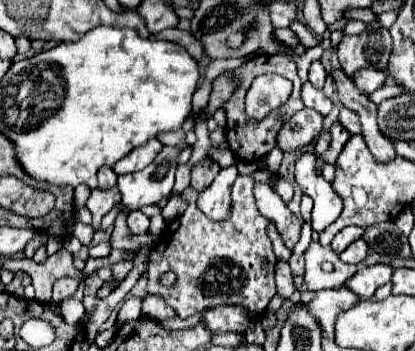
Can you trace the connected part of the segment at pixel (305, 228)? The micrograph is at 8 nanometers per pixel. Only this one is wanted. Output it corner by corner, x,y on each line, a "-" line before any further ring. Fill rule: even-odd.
304,222
301,228
300,239
292,250
293,254
303,254
306,248
312,241
312,226
311,223

